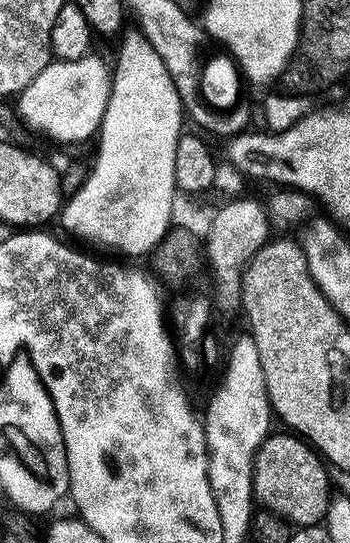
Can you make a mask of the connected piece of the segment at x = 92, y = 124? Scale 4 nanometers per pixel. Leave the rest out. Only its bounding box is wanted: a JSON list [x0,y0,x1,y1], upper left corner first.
[17,61,108,144]

